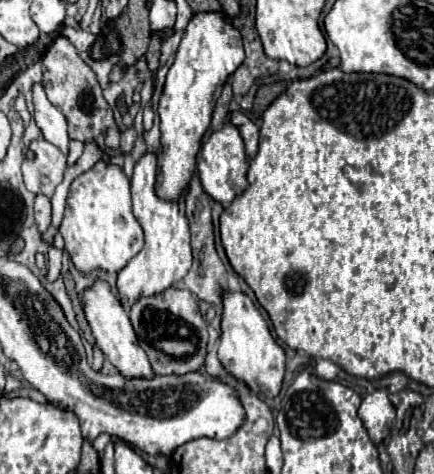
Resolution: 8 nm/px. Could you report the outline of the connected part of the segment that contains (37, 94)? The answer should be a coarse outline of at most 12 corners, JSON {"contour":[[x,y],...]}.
{"contour":[[33,88],[35,122],[45,140],[68,155],[66,118]]}

